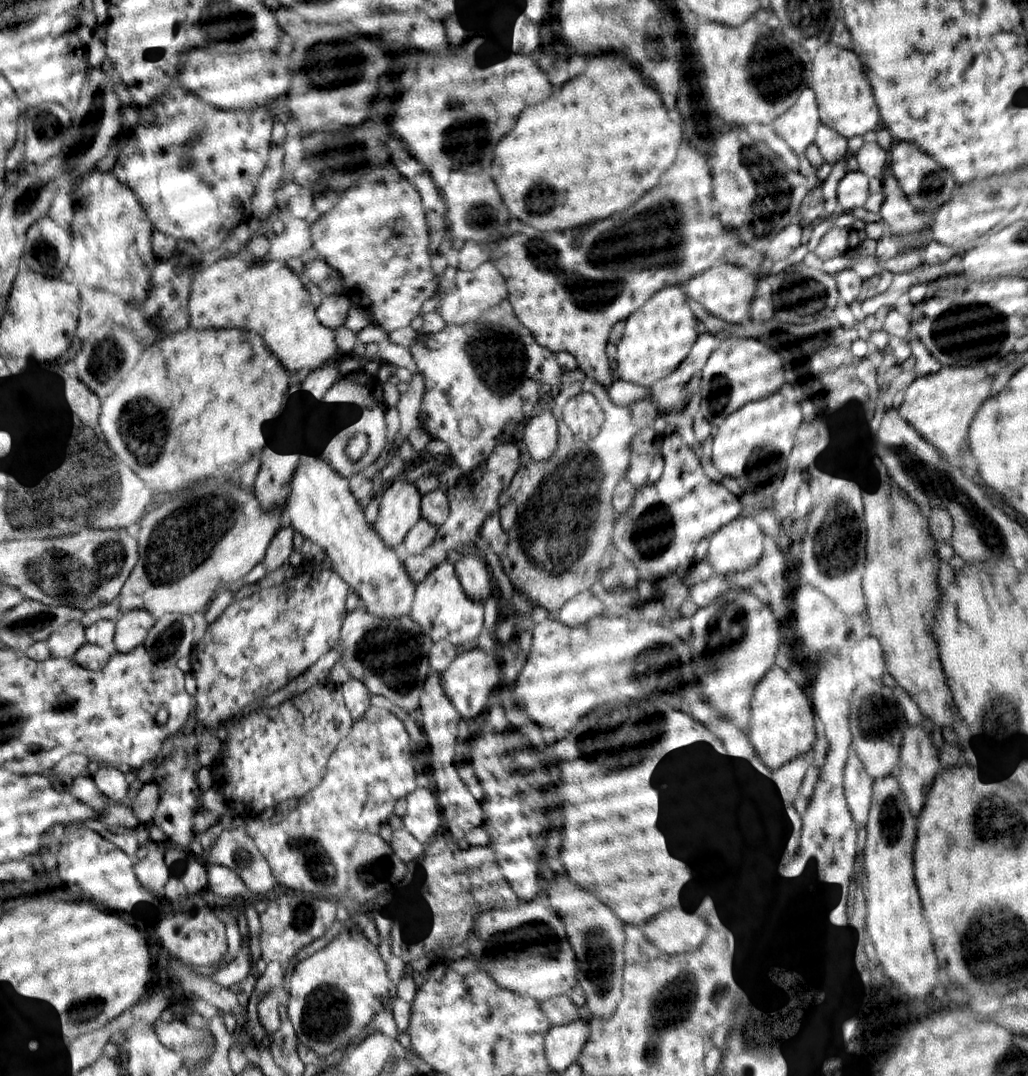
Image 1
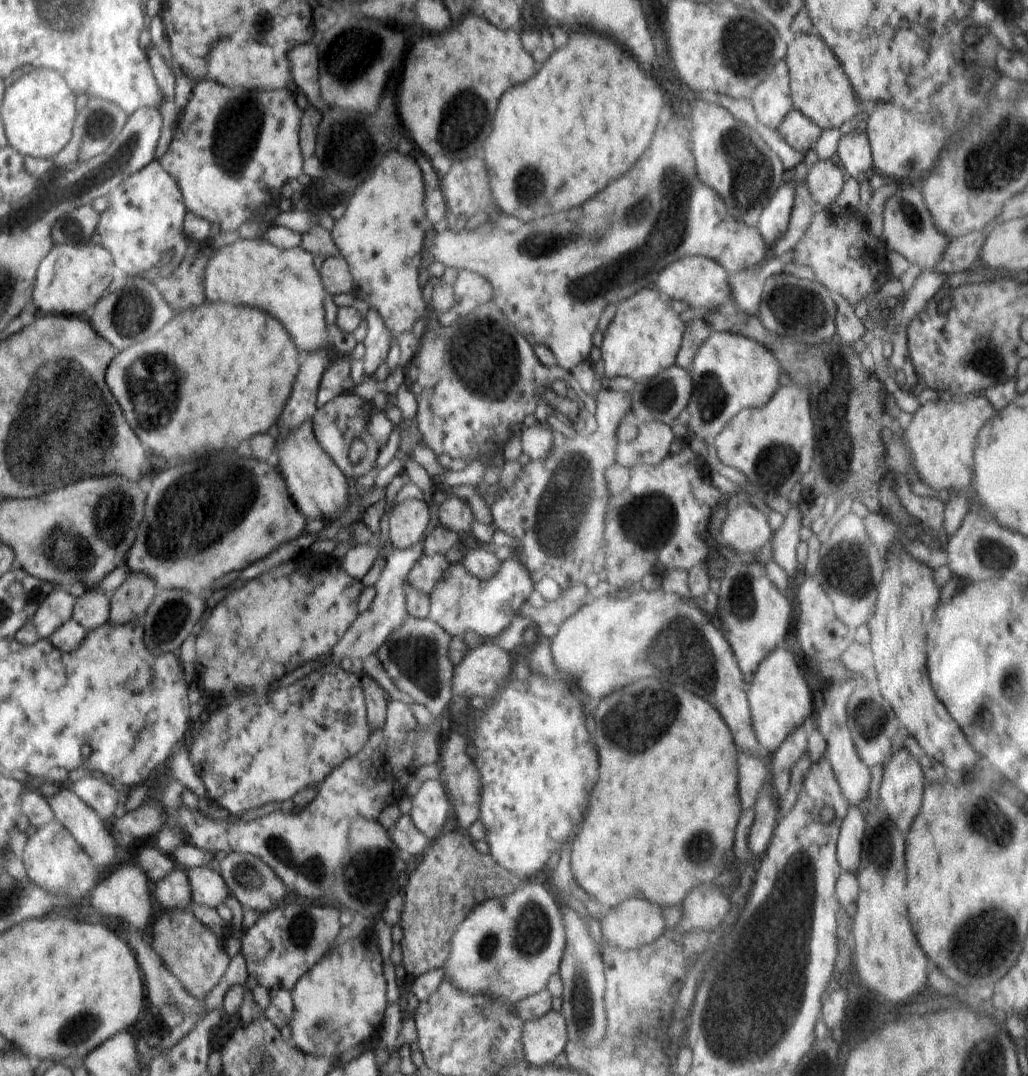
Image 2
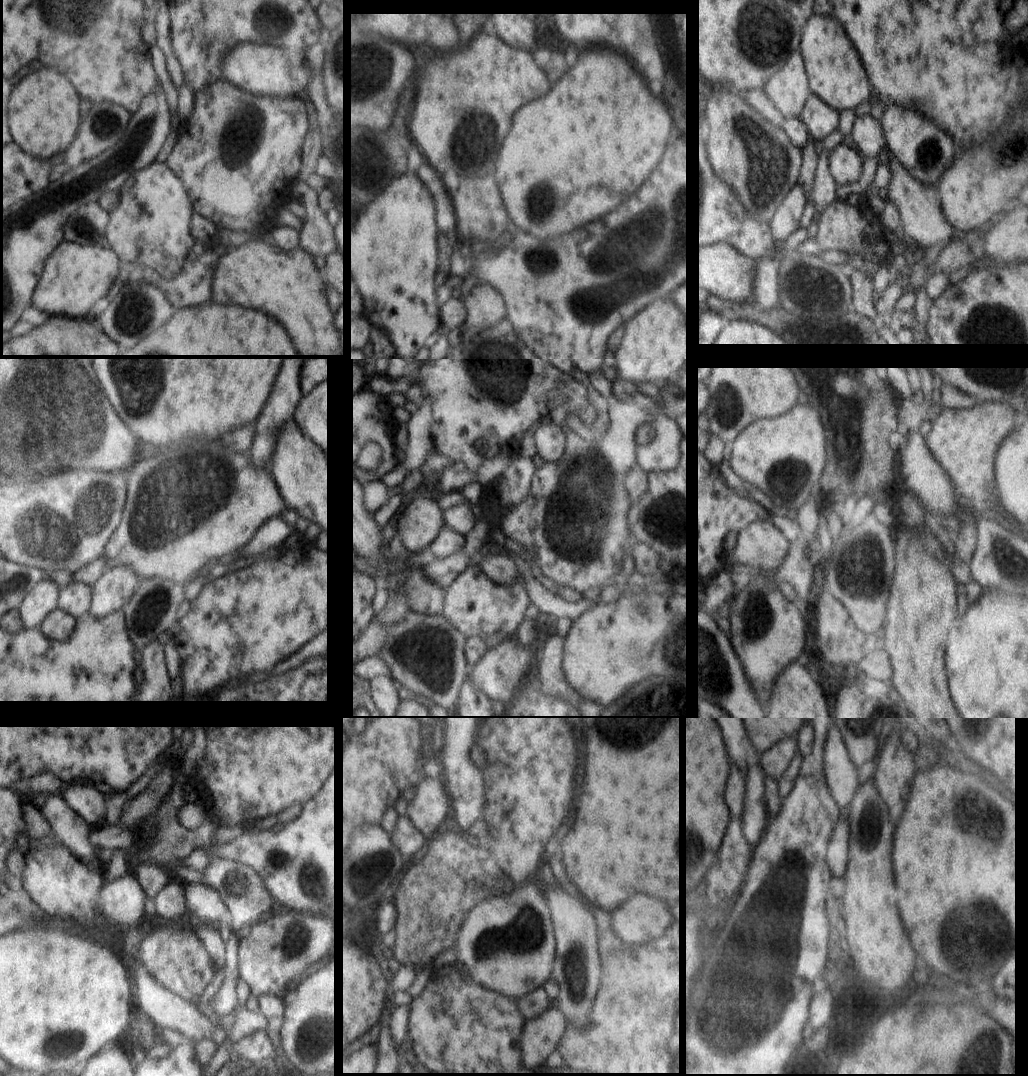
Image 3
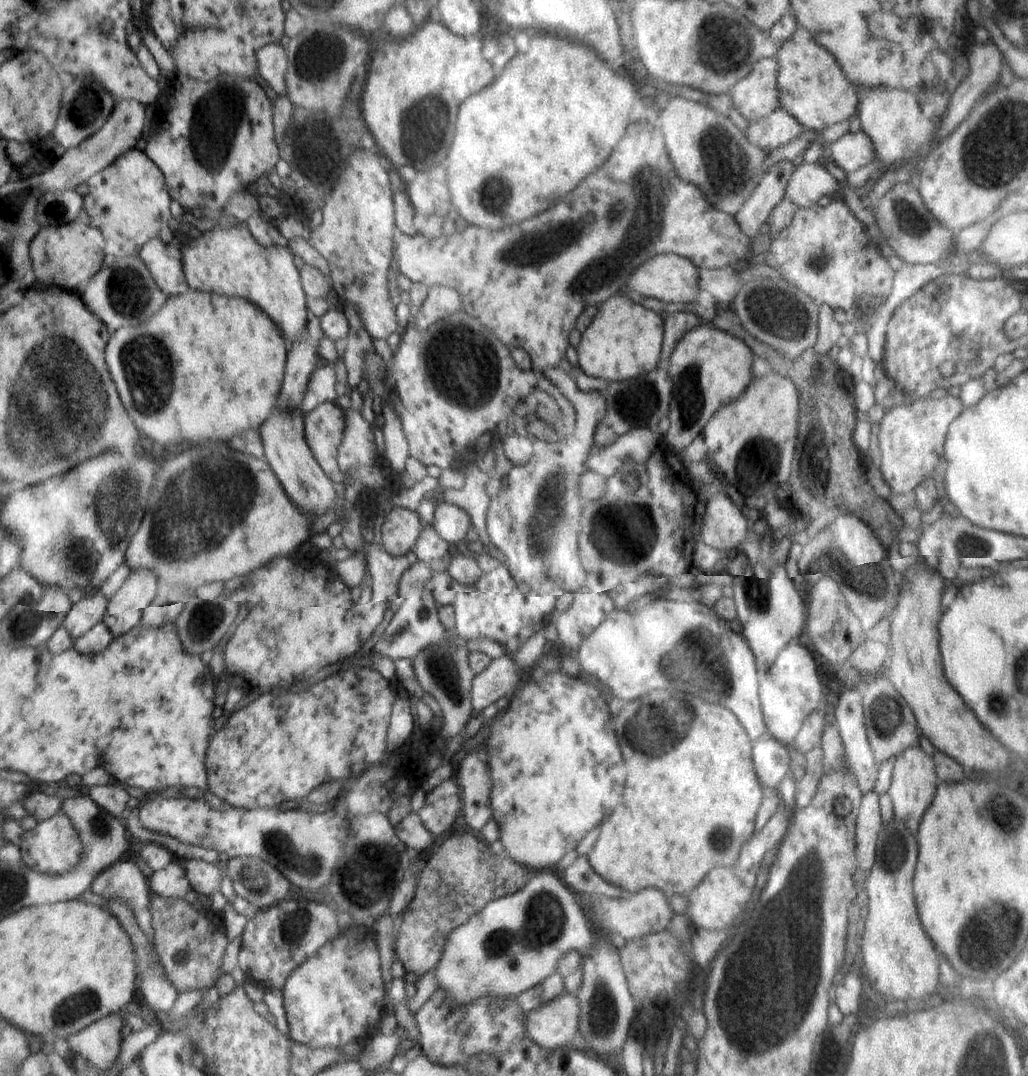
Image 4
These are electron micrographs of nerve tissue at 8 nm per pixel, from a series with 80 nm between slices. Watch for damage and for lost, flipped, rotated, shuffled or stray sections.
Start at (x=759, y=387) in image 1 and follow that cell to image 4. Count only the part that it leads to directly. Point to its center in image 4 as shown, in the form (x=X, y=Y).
(x=709, y=369)

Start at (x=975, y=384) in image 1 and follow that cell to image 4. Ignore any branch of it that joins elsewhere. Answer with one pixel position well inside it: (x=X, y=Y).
(x=911, y=436)

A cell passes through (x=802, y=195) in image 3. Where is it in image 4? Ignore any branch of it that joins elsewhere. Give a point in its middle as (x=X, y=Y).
(x=753, y=217)

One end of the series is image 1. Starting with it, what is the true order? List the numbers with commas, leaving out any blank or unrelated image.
1, 3, 2, 4

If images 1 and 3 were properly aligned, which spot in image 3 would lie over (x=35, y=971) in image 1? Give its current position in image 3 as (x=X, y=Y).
(x=7, y=1010)

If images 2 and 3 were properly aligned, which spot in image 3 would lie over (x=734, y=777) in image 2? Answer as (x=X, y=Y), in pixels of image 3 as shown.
(x=721, y=774)

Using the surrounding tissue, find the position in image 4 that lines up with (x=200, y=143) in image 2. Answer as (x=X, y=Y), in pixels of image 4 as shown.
(x=182, y=137)

